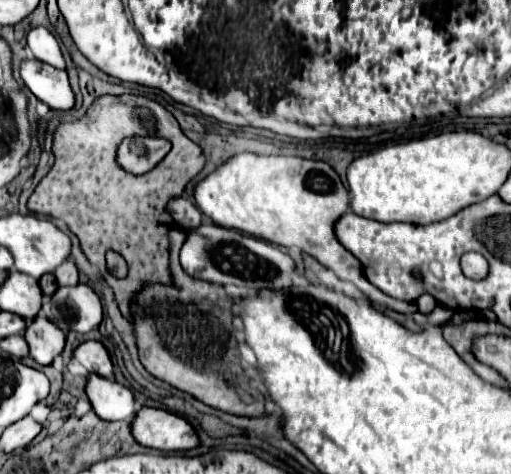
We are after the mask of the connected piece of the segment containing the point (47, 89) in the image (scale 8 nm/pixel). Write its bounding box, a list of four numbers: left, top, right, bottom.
[21,59,75,111]

